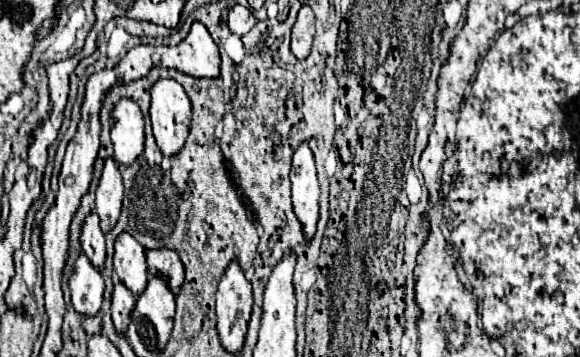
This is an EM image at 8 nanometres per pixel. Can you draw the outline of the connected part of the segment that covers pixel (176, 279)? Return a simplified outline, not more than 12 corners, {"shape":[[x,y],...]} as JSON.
{"shape":[[149,250],[149,274],[161,276],[175,296],[185,272],[173,250]]}

